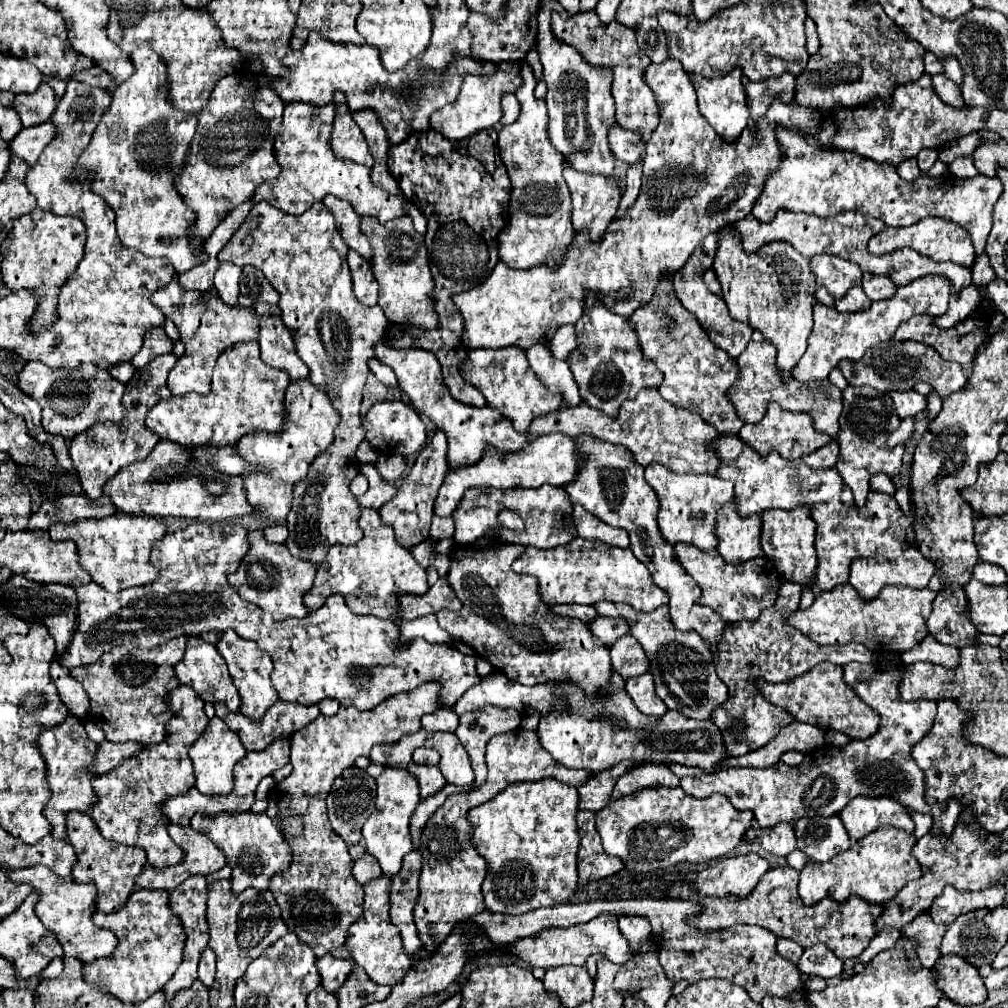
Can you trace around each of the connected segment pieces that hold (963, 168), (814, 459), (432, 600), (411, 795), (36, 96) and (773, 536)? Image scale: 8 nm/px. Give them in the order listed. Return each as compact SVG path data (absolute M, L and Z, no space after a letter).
M957 157L949 163L949 173L957 175L961 179L967 179L967 177L975 177L979 171L975 169L971 157Z
M833 439L833 441L827 443L825 447L821 447L821 449L813 451L813 453L805 455L801 461L803 461L803 465L807 465L809 469L831 469L831 467L835 467L837 457L839 457L839 445L837 445L837 441Z
M441 577L427 593L423 595L399 595L399 611L397 617L401 621L415 621L419 617L439 613L441 609L459 611L461 601L453 595L453 589Z
M385 767L375 781L377 781L377 803L375 803L375 811L369 815L369 819L363 825L363 839L365 839L365 849L377 857L381 871L387 877L393 877L401 869L401 859L413 847L409 835L409 817L415 811L421 797L419 797L417 781L405 769Z
M43 81L35 93L18 94L13 107L19 113L23 127L33 127L51 119L57 107L57 95L49 87L49 83Z
M799 505L791 511L783 511L783 509L763 511L761 521L763 521L763 531L761 531L763 553L777 567L777 571L789 581L795 581L801 585L813 583L813 571L817 565L817 555L813 547L817 523L811 519L811 507Z

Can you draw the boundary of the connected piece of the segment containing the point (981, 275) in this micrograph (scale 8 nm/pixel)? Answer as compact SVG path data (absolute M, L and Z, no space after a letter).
M983 253L973 265L973 283L985 287L991 279L995 279L995 271L989 267L989 259L985 259L985 253Z

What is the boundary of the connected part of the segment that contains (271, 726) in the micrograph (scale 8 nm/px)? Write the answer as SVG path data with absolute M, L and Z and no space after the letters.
M277 701L273 707L269 707L267 715L263 715L261 723L253 723L251 719L245 719L245 715L241 713L231 713L225 703L215 703L215 713L219 719L223 719L227 723L227 727L239 735L243 747L247 751L261 751L265 749L269 743L273 743L273 739L279 739L281 735L291 735L295 731L299 731L301 727L305 727L307 723L311 723L317 715L319 715L319 707L317 705L297 705L297 703L285 703L285 701Z

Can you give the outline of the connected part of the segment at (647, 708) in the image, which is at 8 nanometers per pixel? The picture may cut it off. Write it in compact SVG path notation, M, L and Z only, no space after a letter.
M649 673L627 679L627 693L633 699L635 707L639 711L643 711L645 715L661 717L667 711L665 703L661 699L657 699L657 695L655 695L653 675L649 675Z

